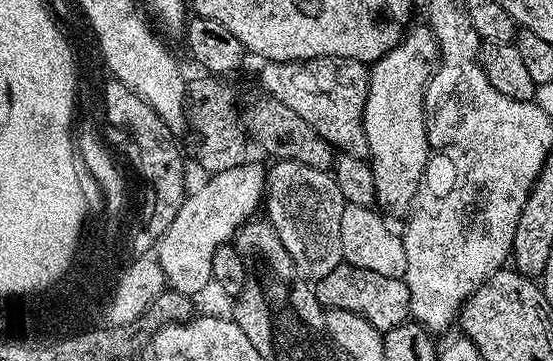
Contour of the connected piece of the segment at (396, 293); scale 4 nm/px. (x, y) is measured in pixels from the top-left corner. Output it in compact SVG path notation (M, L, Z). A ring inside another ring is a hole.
M343 263L333 268L328 276L319 278L313 289L322 307L357 312L384 332L408 321L410 317L409 290L404 279L378 275L377 272Z

